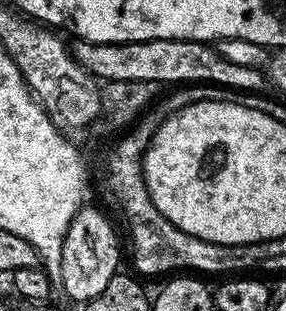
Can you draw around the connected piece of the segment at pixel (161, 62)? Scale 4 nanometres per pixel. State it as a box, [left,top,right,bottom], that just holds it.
[72,38,264,92]

